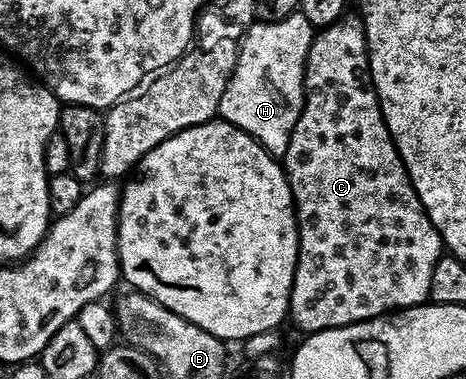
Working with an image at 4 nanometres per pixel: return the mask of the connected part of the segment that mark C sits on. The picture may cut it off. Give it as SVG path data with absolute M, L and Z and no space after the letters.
M341 17L328 27L319 28L312 36L310 53L306 57L304 66L304 108L290 133L290 145L282 157L284 175L288 179L292 194L292 204L296 206L296 227L300 231L294 281L288 302L288 315L304 330L304 333L345 327L367 319L378 319L381 315L395 313L405 307L419 307L429 302L430 277L434 274L434 265L440 260L442 254L438 229L424 212L422 201L410 181L406 165L382 117L380 102L372 84L372 70L368 64L368 42L364 36L363 22L359 18L348 18Z

